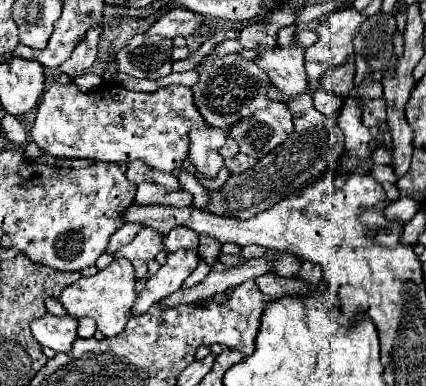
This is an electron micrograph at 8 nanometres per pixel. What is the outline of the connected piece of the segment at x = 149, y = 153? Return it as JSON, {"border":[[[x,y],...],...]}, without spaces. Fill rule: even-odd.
{"border":[[[51,85],[37,107],[31,141],[45,153],[65,159],[143,161],[157,171],[173,171],[189,153],[189,129],[201,125],[203,117],[193,103],[193,93],[183,85],[169,85],[155,93],[135,93],[121,85],[81,93],[75,85]]]}

